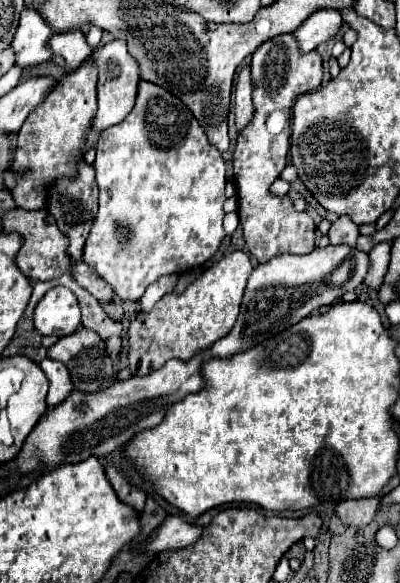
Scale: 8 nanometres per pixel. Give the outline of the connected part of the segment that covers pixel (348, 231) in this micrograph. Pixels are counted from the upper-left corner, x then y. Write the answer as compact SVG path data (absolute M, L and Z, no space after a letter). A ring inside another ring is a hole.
M338 217L338 219L332 223L332 227L328 229L328 239L330 239L332 245L344 243L344 245L354 247L358 235L360 235L360 233L358 233L358 225L354 225L348 217Z

